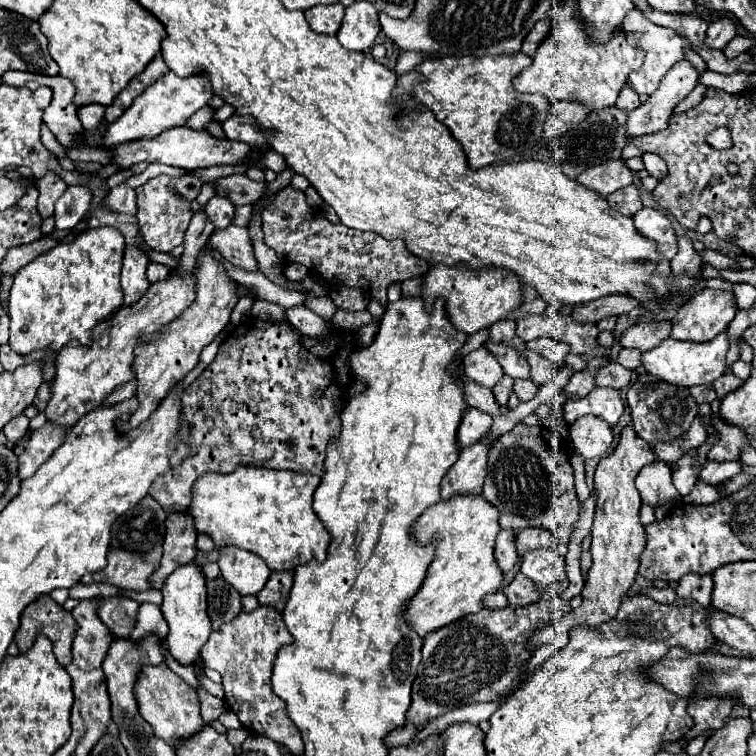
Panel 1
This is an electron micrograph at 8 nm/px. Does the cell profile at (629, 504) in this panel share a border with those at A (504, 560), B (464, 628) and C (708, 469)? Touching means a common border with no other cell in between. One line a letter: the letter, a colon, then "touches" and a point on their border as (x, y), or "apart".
A: apart
B: touches (531, 635)
C: apart

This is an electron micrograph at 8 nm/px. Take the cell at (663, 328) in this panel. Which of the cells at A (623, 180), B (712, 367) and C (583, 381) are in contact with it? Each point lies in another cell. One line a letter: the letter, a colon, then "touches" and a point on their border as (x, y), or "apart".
A: apart
B: touches (657, 345)
C: apart

